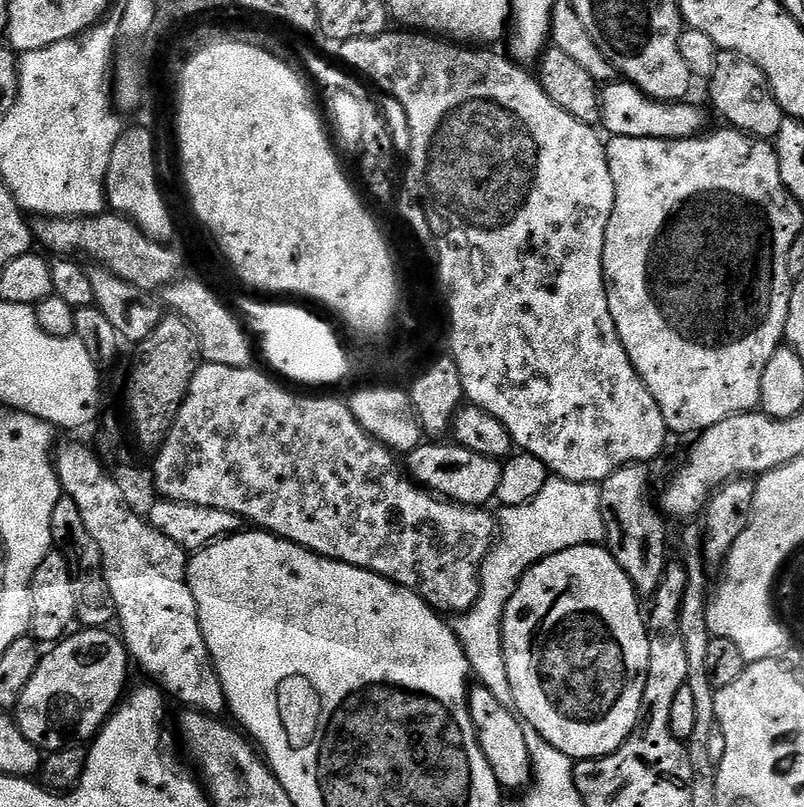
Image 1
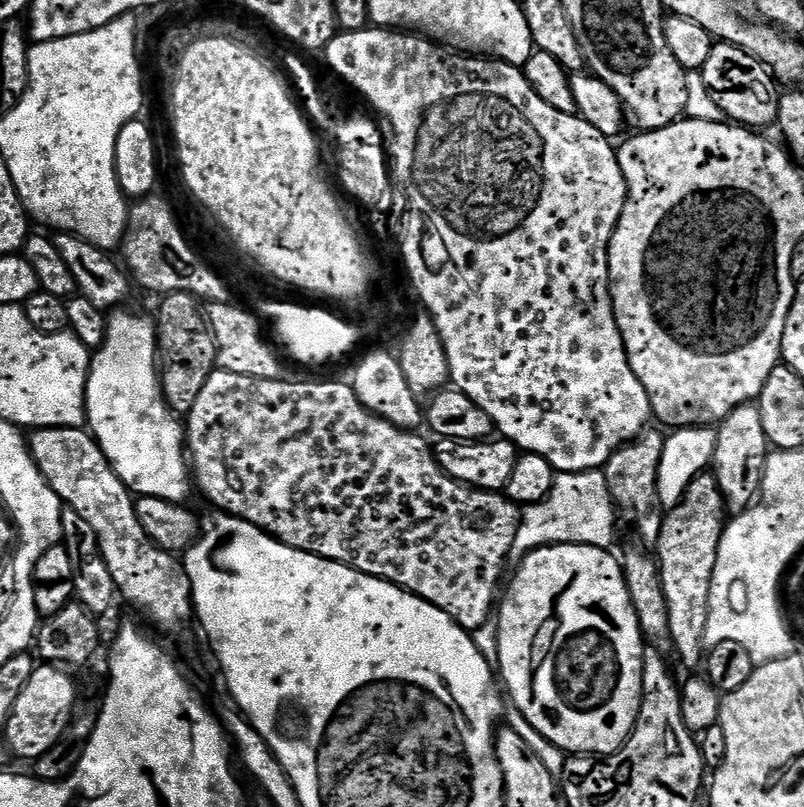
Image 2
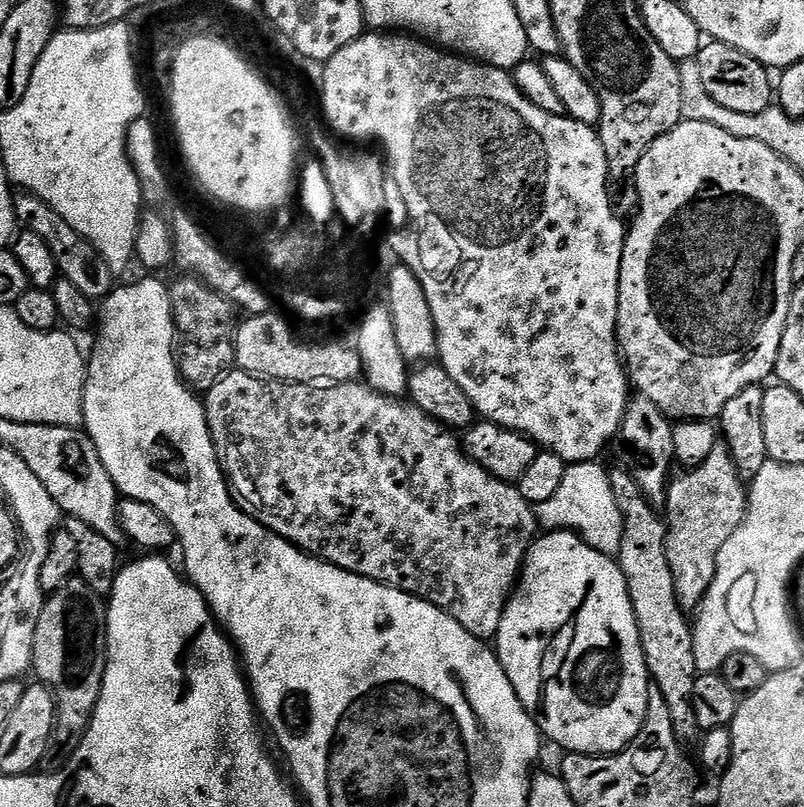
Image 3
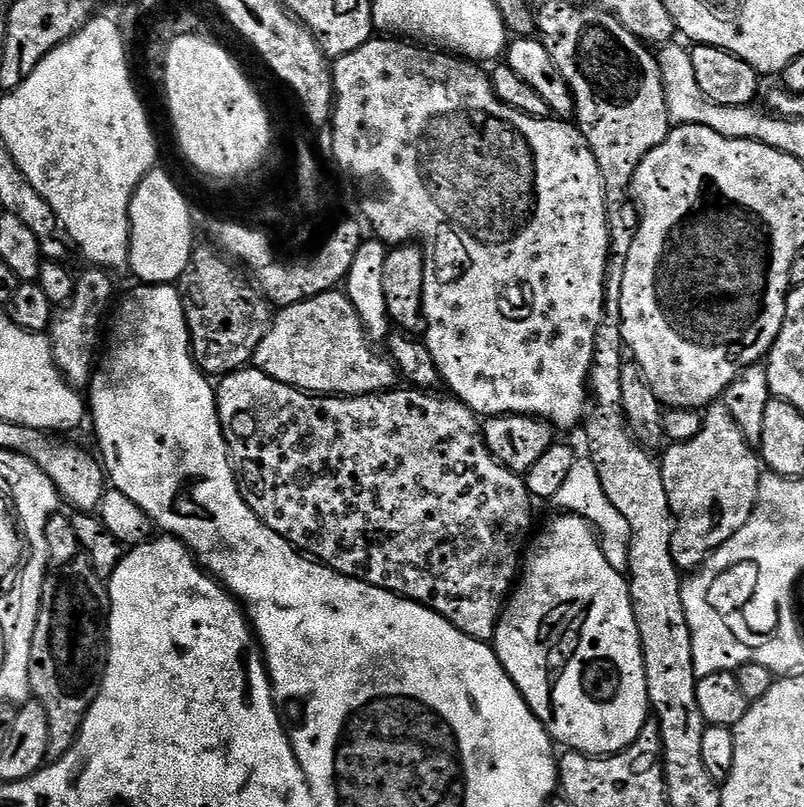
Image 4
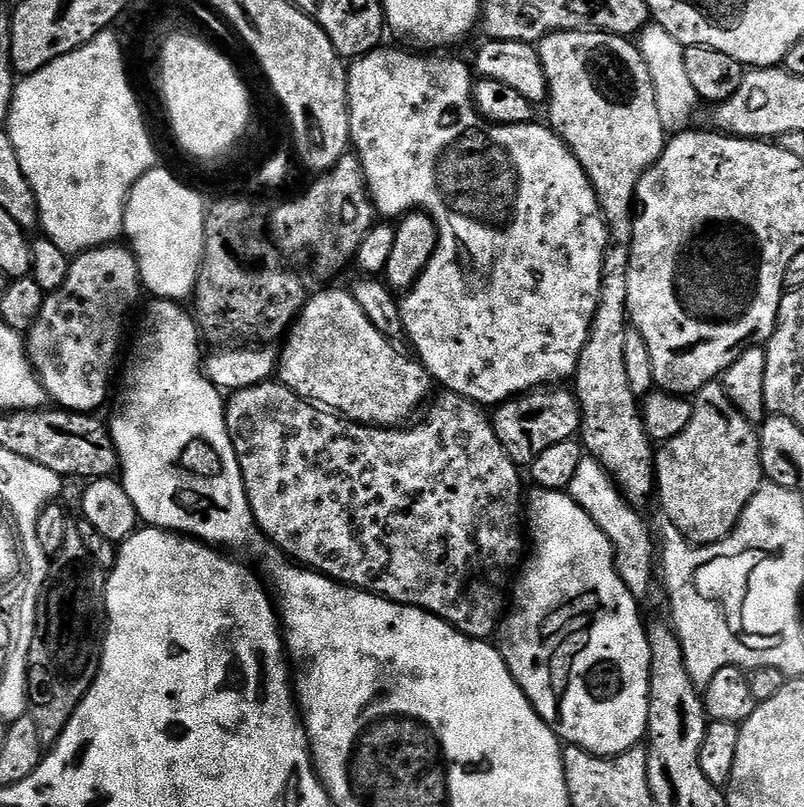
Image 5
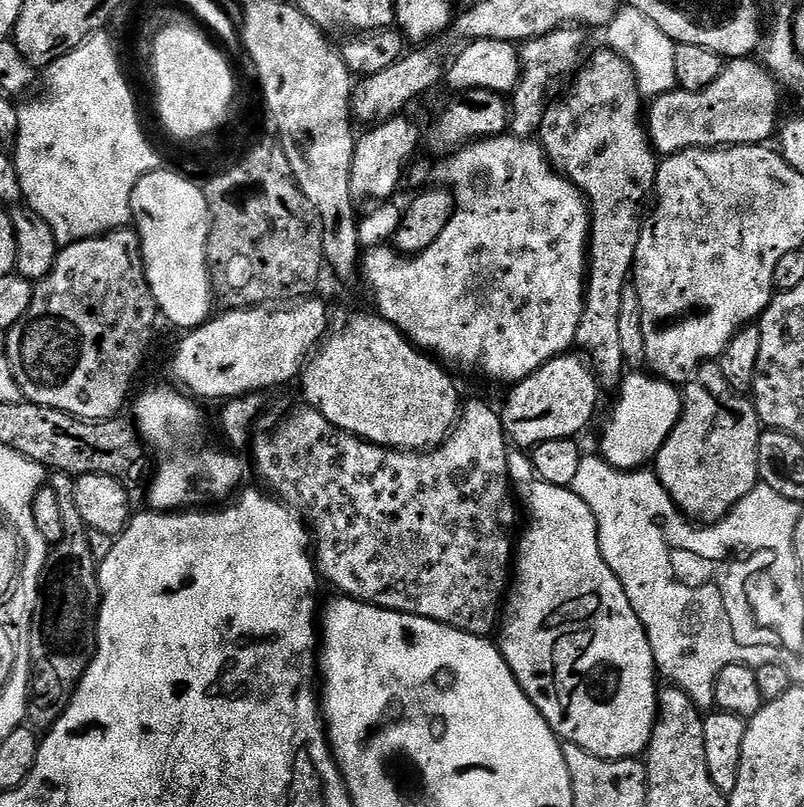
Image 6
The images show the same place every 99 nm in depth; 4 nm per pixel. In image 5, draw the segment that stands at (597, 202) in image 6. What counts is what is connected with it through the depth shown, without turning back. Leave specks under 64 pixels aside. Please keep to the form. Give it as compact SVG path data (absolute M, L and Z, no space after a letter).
M551 32L538 41L538 51L548 83L547 123L562 138L574 158L578 158L582 170L586 170L586 178L590 178L594 186L594 194L600 203L601 212L604 213L611 239L615 241L606 256L598 306L588 331L588 341L586 346L582 346L574 377L574 391L580 407L578 436L585 453L604 467L624 499L633 506L640 506L643 500L648 500L651 496L653 499L656 492L656 452L654 441L644 425L641 401L634 394L634 390L630 390L626 375L626 330L630 327L630 321L625 268L629 251L625 246L632 242L636 187L646 170L650 170L650 166L658 162L666 143L662 117L658 115L658 102L654 102L654 78L650 78L650 66L646 66L646 58L642 58L639 47L629 37L615 36L612 32Z

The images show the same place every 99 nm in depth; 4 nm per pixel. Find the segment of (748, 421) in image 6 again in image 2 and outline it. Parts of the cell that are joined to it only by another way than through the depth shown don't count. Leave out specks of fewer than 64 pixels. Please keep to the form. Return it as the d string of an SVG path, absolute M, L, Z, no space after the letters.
M715 475L694 478L678 506L667 509L662 534L654 546L670 614L670 642L676 646L683 666L696 670L706 656L706 622L710 618L710 586L718 562L718 546L726 527L724 495Z

